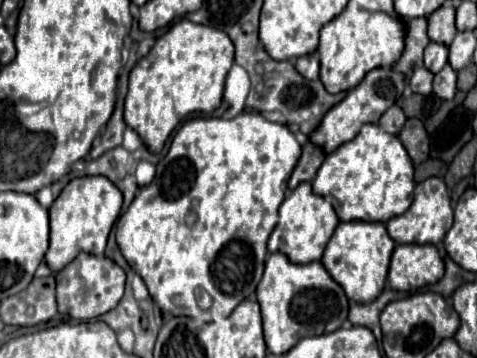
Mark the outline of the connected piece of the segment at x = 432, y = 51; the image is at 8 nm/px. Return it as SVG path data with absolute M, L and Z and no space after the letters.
M430 42L424 50L424 66L430 70L430 72L440 72L442 66L448 62L448 46L444 44L436 44L436 42Z

